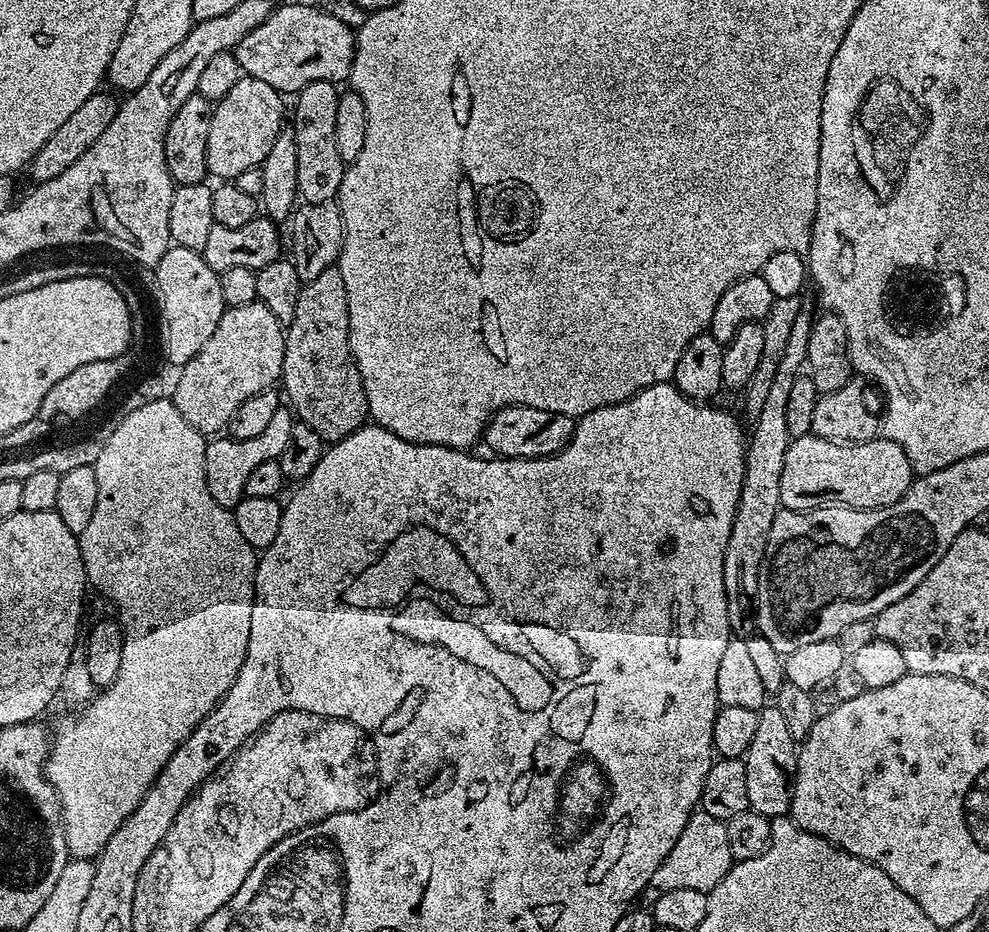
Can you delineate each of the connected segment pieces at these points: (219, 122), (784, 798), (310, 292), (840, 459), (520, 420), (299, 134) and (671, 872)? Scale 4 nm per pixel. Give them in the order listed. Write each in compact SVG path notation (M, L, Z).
M241 75L238 82L222 99L215 101L210 122L210 138L206 138L208 171L224 182L235 181L242 170L258 168L264 163L274 138L278 138L286 120L285 97L274 86L253 76Z
M775 706L759 709L754 739L742 757L746 766L746 798L751 811L769 818L789 815L797 755L798 741L790 736L789 725L782 711Z
M339 267L322 270L318 278L307 281L300 289L294 318L284 334L283 384L283 395L295 419L310 426L326 442L346 438L369 419L362 378L352 361L348 341L346 282L342 282Z
M797 435L782 465L781 508L802 510L821 506L885 508L906 494L914 479L912 460L902 446L887 438L850 444L821 436Z
M514 404L511 408L499 408L488 418L484 425L482 444L489 448L489 453L510 460L537 460L561 452L572 442L576 433L576 420L566 414L554 414L538 410L534 406Z
M315 80L294 96L296 109L293 112L291 109L290 127L294 146L298 146L298 196L305 204L335 201L340 194L346 167L334 139L340 93L341 89L333 81Z
M697 810L686 822L686 830L682 830L678 842L674 842L674 850L670 850L662 866L654 870L651 887L656 888L657 893L666 890L702 890L708 893L718 886L718 882L722 882L722 878L726 878L733 863L725 821L714 818L714 814Z

